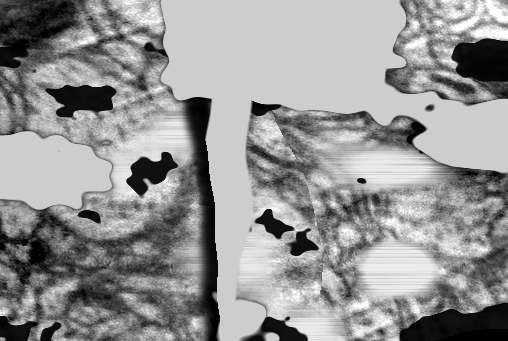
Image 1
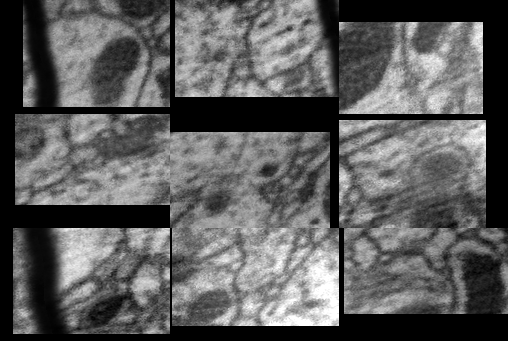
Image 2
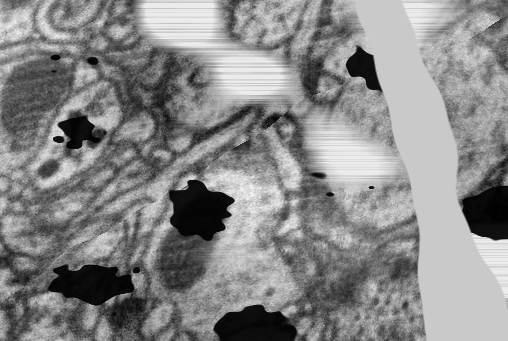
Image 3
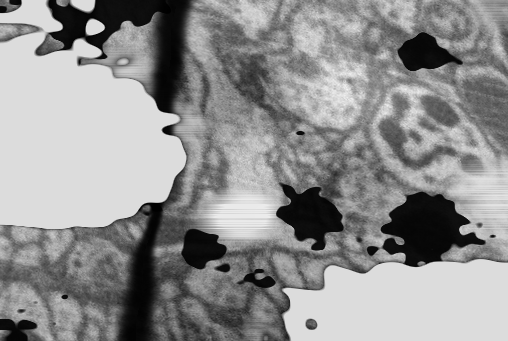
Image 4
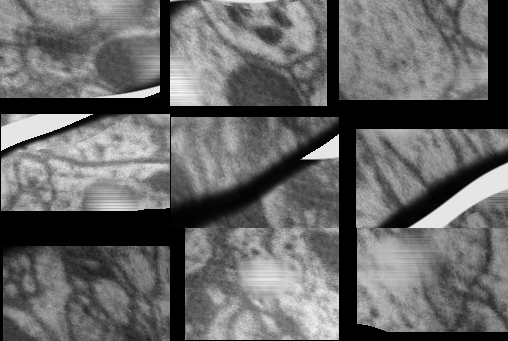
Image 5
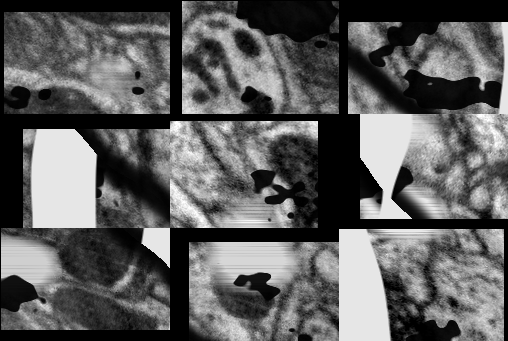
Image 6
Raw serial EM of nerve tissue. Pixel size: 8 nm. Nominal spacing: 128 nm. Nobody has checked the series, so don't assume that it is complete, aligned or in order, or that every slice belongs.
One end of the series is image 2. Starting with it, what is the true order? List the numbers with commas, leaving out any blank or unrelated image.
2, 3, 1, 4, 6, 5

